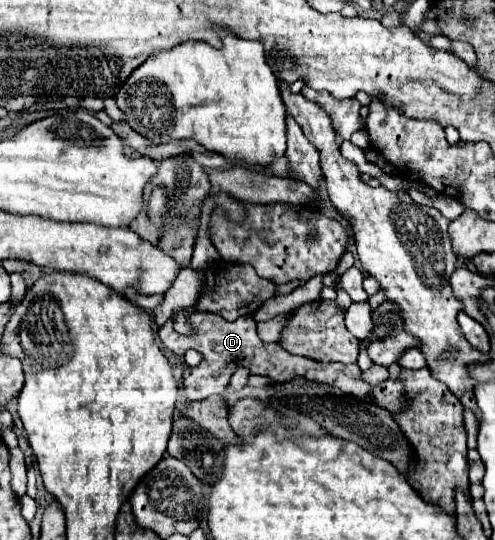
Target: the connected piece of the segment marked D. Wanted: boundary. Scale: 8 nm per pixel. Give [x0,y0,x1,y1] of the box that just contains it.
[159,312,373,402]

